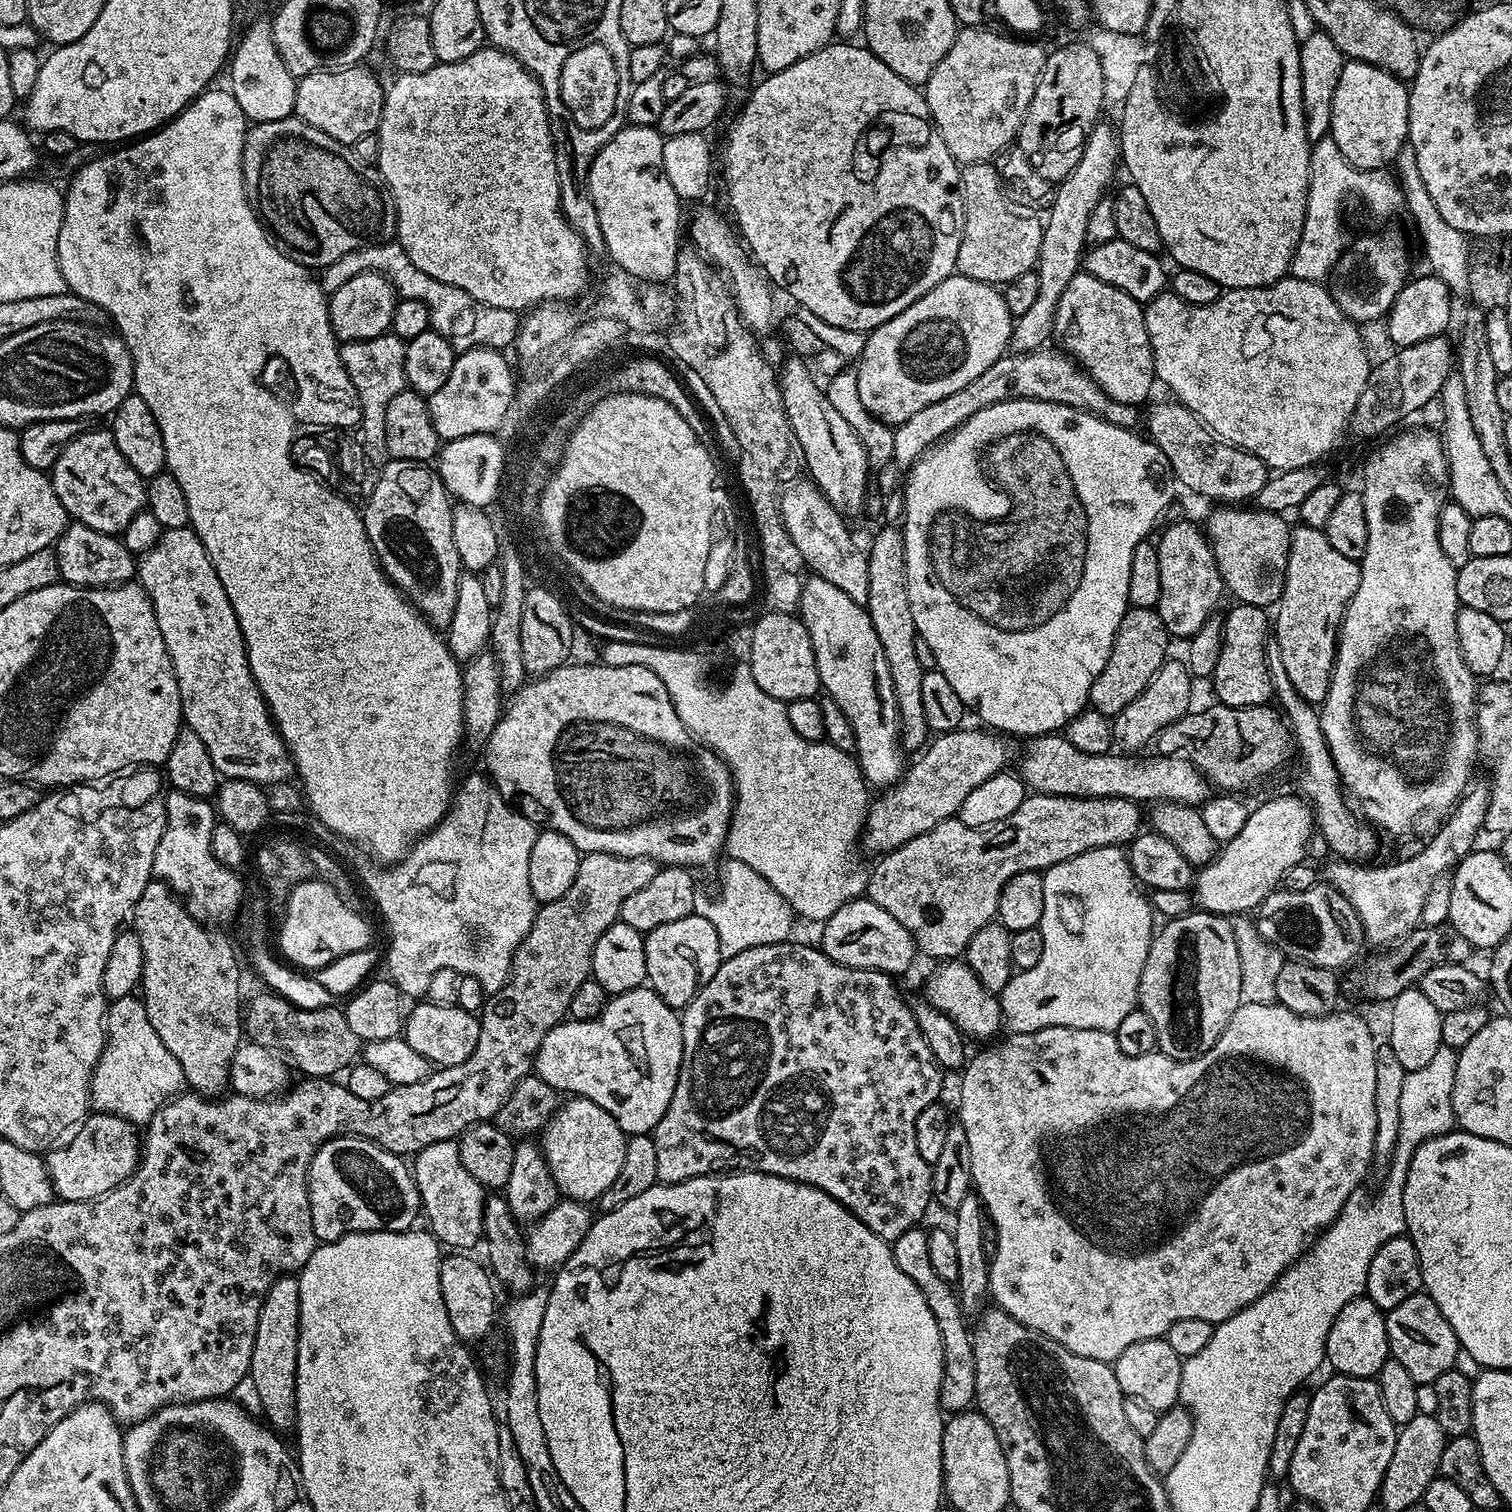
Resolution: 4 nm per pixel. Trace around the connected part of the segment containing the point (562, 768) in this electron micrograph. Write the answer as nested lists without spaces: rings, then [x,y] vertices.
[[[569,662],[544,676],[529,679],[520,691],[511,697],[512,705],[501,711],[491,738],[482,749],[487,771],[500,772],[494,783],[506,798],[516,796],[519,812],[537,826],[562,834],[574,842],[581,854],[605,852],[611,856],[647,856],[649,860],[664,866],[693,866],[692,864],[717,863],[716,855],[725,851],[724,840],[728,836],[728,824],[732,821],[732,806],[736,802],[736,789],[732,782],[732,771],[724,759],[710,748],[705,748],[695,736],[691,736],[674,706],[668,700],[662,678],[646,666],[610,666],[603,662],[575,664]]]

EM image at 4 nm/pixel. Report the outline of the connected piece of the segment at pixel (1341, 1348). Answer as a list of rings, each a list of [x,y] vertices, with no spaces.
[[[1367,1295],[1354,1298],[1354,1302],[1346,1302],[1346,1306],[1338,1310],[1338,1318],[1334,1318],[1334,1326],[1330,1326],[1330,1334],[1326,1338],[1324,1354],[1327,1363],[1332,1363],[1339,1375],[1379,1377],[1382,1366],[1390,1358],[1385,1315],[1385,1309],[1374,1306]]]

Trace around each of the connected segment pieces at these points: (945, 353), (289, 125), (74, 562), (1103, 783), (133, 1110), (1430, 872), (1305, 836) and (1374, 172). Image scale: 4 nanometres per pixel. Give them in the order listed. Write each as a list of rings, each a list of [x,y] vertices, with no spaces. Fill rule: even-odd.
[[[959,274],[947,276],[938,282],[938,286],[922,294],[918,302],[906,306],[902,314],[894,314],[890,322],[882,322],[882,326],[867,333],[868,341],[855,365],[862,404],[870,415],[884,424],[895,426],[906,422],[918,414],[918,410],[954,394],[954,390],[962,390],[962,386],[974,382],[978,374],[990,370],[990,366],[994,366],[994,362],[1009,351],[1013,323],[1014,318],[999,287]]]
[[[293,114],[286,118],[278,118],[270,122],[256,122],[247,129],[244,137],[244,153],[242,154],[242,166],[244,167],[244,191],[248,194],[248,202],[256,212],[260,223],[264,225],[269,237],[291,260],[298,262],[302,266],[313,270],[322,270],[330,266],[330,262],[336,262],[342,258],[342,254],[350,254],[350,250],[362,250],[371,244],[386,244],[396,240],[396,207],[392,201],[392,195],[388,192],[388,187],[384,184],[384,178],[380,175],[379,167],[363,164],[358,157],[353,154],[351,147],[310,126],[299,116]]]
[[[69,523],[68,527],[54,545],[60,580],[65,584],[77,584],[79,588],[111,588],[118,584],[129,583],[137,575],[138,560],[124,544],[119,535],[111,536],[105,532],[94,530],[85,524]]]
[[[1049,734],[1047,736],[1037,736],[1027,741],[1028,749],[1024,752],[1024,757],[1020,760],[1019,775],[1025,785],[1033,793],[1046,796],[1117,796],[1123,800],[1134,800],[1145,802],[1171,802],[1174,804],[1191,804],[1193,806],[1203,805],[1209,799],[1210,785],[1208,779],[1197,770],[1183,756],[1161,756],[1151,754],[1144,756],[1141,760],[1131,760],[1131,755],[1109,754],[1099,756],[1098,754],[1086,754],[1086,750],[1078,750],[1078,746],[1071,744],[1064,734]]]
[[[133,994],[111,1001],[106,1013],[104,1049],[92,1075],[91,1111],[121,1116],[131,1124],[144,1126],[163,1104],[181,1095],[185,1088],[182,1066],[150,1026],[143,999]]]
[[[1469,787],[1456,803],[1456,807],[1447,813],[1446,819],[1452,823],[1452,828],[1438,829],[1421,852],[1416,852],[1397,864],[1380,864],[1377,868],[1367,868],[1369,865],[1364,862],[1332,858],[1323,865],[1323,879],[1328,887],[1335,888],[1356,911],[1364,939],[1369,945],[1372,943],[1380,944],[1376,946],[1391,946],[1403,940],[1420,924],[1422,902],[1441,879],[1440,875],[1444,871],[1447,873],[1455,869],[1456,865],[1477,847],[1476,835],[1484,828],[1488,793],[1487,787]]]
[[[1299,795],[1276,796],[1253,807],[1242,831],[1217,851],[1211,864],[1199,869],[1194,881],[1194,893],[1200,903],[1197,905],[1203,911],[1215,912],[1225,918],[1259,909],[1263,900],[1281,887],[1286,870],[1305,859],[1308,840],[1313,833],[1312,810],[1307,800]]]
[[[1331,135],[1324,136],[1312,144],[1310,154],[1310,178],[1308,179],[1308,201],[1306,218],[1298,246],[1292,255],[1291,275],[1299,280],[1324,282],[1333,275],[1335,266],[1344,255],[1344,203],[1353,196],[1364,203],[1372,216],[1384,220],[1405,207],[1404,192],[1397,177],[1382,168],[1355,168],[1338,150]]]

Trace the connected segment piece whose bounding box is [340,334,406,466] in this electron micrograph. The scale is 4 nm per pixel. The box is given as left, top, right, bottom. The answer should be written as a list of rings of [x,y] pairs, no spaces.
[[[395,334],[340,344],[342,366],[346,374],[350,374],[350,382],[354,382],[360,403],[360,448],[364,451],[365,458],[375,466],[383,466],[390,459],[386,450],[386,406],[390,406],[394,394],[405,391],[406,388],[404,345],[405,341]]]

